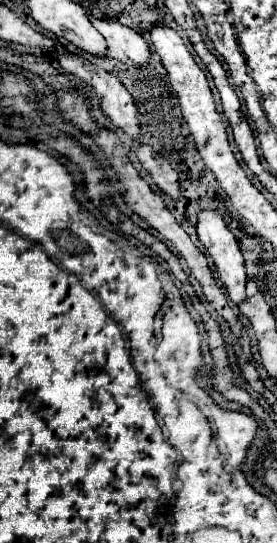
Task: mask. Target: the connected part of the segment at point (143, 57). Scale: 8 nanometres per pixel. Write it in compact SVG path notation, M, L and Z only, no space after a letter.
M93 16L91 24L101 32L101 36L107 40L107 56L115 58L127 66L147 66L151 60L149 44L143 40L141 34L135 30L109 20L97 20Z

